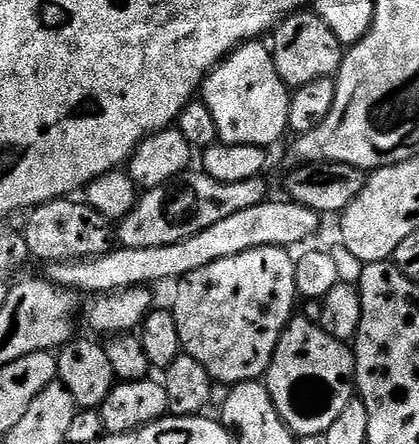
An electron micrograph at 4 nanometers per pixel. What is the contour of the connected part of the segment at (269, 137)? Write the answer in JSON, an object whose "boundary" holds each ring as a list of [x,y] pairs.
{"boundary":[[[259,40],[248,41],[233,49],[204,79],[202,100],[213,116],[219,140],[225,145],[258,145],[269,147],[279,139],[288,128],[288,99],[290,90],[274,67],[271,48]]]}

